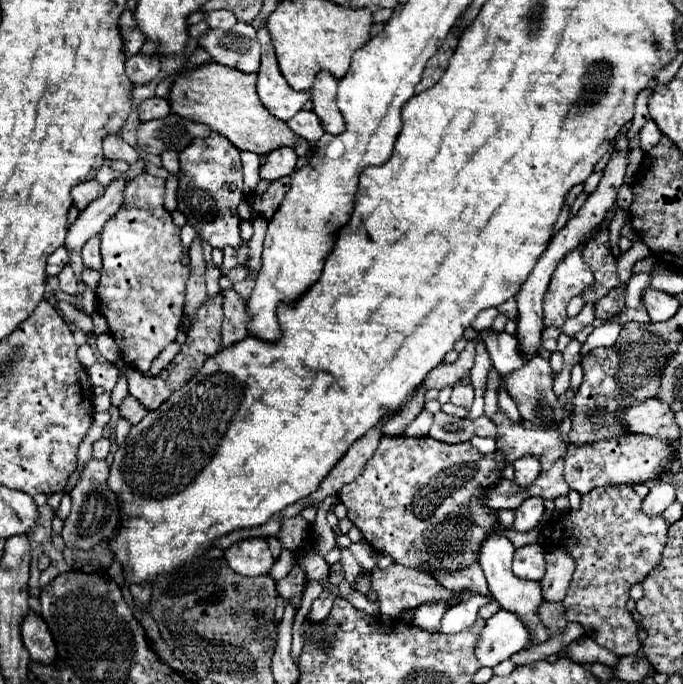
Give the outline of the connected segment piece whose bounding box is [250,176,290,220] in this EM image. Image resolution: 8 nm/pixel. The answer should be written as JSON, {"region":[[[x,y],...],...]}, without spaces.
{"region":[[[282,176],[282,178],[278,178],[278,180],[270,182],[270,186],[268,186],[268,190],[264,192],[262,198],[252,198],[252,200],[250,200],[252,212],[264,216],[266,220],[270,220],[272,214],[278,210],[280,202],[282,202],[282,198],[284,198],[284,194],[286,194],[286,190],[288,190],[288,186],[290,186],[290,176]]]}

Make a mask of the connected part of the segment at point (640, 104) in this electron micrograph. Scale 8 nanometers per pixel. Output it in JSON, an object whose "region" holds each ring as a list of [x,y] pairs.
{"region":[[[643,89],[641,90],[635,100],[635,110],[634,110],[634,117],[632,119],[632,128],[627,133],[627,138],[630,140],[633,137],[637,136],[639,133],[640,128],[650,119],[650,114],[648,110],[648,98],[649,95],[652,93],[650,89]]]}

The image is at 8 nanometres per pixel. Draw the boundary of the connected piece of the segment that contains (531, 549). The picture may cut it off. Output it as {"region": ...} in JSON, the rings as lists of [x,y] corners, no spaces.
{"region":[[[538,544],[516,548],[512,570],[522,580],[540,580],[544,576],[544,550]]]}

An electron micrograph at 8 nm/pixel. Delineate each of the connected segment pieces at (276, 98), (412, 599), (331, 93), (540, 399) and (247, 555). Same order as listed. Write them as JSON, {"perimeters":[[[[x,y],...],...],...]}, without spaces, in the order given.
{"perimeters":[[[[266,22],[258,28],[258,42],[262,44],[262,62],[260,62],[260,70],[258,70],[258,96],[272,116],[276,116],[280,120],[290,120],[296,112],[302,110],[302,106],[310,98],[310,94],[296,92],[284,80],[284,76],[278,68],[272,36],[266,28]]],[[[392,564],[390,568],[372,568],[370,572],[370,584],[372,584],[372,590],[376,592],[376,604],[380,608],[380,614],[382,616],[388,616],[388,618],[398,618],[398,614],[402,610],[408,610],[412,606],[418,606],[420,602],[432,602],[432,598],[448,598],[448,594],[454,594],[454,592],[448,592],[448,590],[440,590],[440,586],[436,586],[436,582],[432,582],[432,578],[428,578],[426,572],[422,570],[414,570],[414,568],[406,568],[406,566],[400,566],[400,564]]],[[[322,70],[316,76],[316,82],[310,90],[314,112],[320,118],[324,130],[330,134],[344,132],[344,118],[336,106],[336,88],[338,88],[338,80],[332,74],[326,74]]],[[[534,356],[528,368],[520,368],[516,372],[510,372],[508,376],[500,378],[500,388],[504,388],[512,400],[516,402],[520,414],[524,420],[532,422],[532,424],[540,424],[540,426],[554,426],[562,422],[562,408],[560,402],[556,398],[556,394],[552,392],[552,376],[550,376],[552,368],[548,364],[548,360],[544,360],[542,356]]],[[[252,538],[252,540],[238,542],[238,544],[230,546],[224,552],[224,556],[228,560],[228,566],[242,576],[268,574],[272,564],[274,564],[268,542],[262,540],[262,538]]]]}

